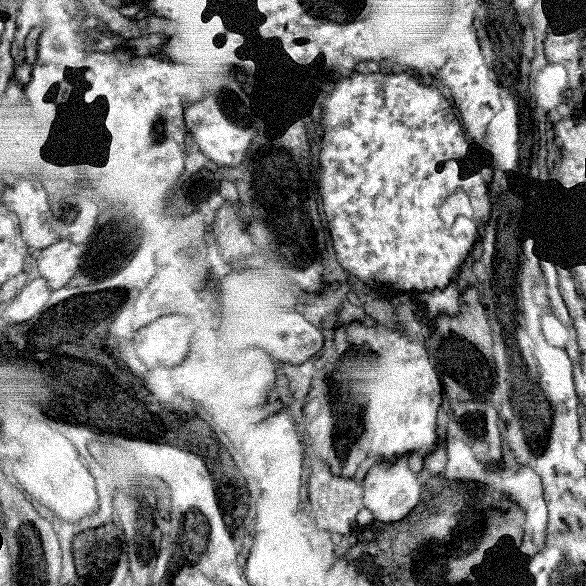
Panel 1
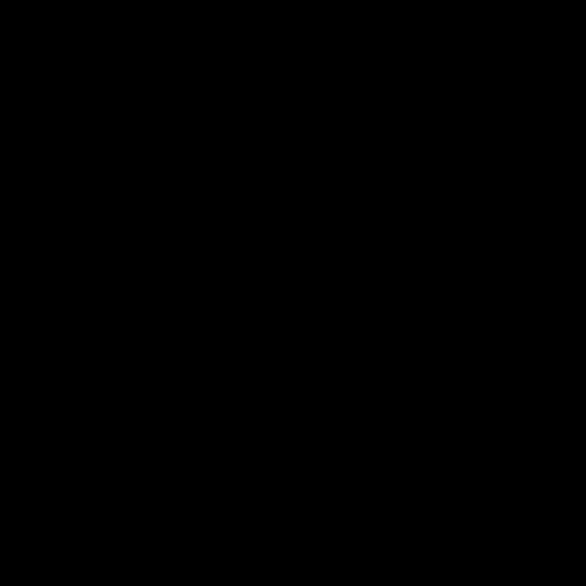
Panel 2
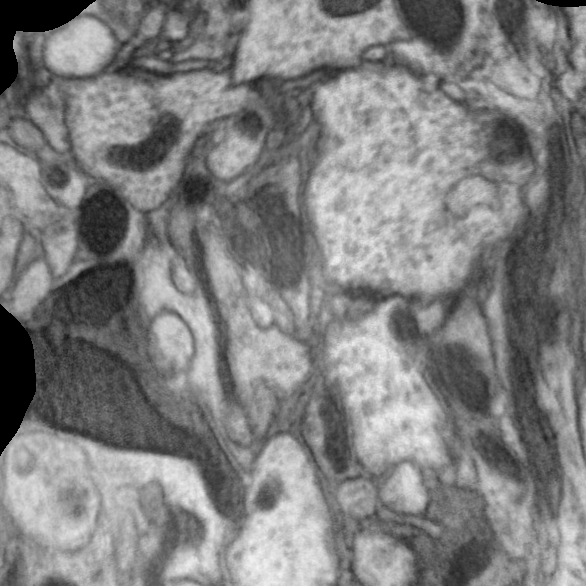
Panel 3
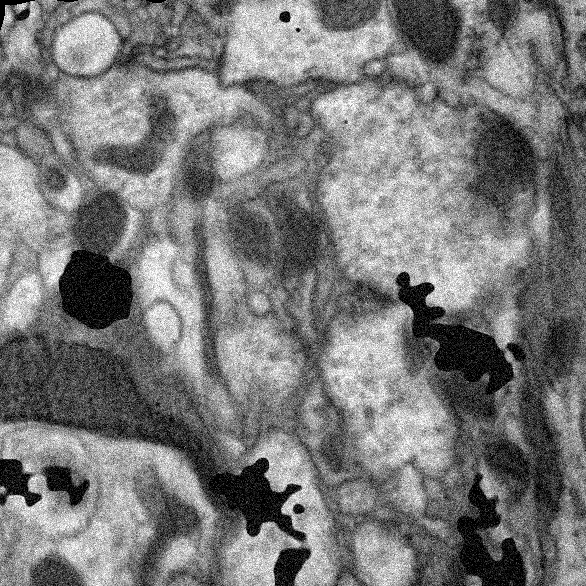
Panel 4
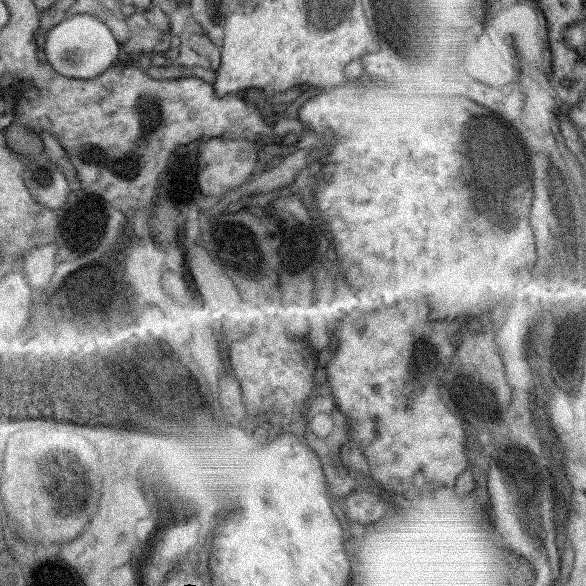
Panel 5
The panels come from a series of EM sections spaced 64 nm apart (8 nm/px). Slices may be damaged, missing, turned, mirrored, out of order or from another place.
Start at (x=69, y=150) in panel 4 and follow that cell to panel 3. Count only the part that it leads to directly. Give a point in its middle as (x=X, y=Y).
(x=45, y=109)

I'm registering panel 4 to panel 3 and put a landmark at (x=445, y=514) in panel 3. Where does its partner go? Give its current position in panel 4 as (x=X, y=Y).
(x=444, y=511)

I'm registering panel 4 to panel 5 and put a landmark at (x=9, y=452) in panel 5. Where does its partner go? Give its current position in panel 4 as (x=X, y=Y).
(x=6, y=451)

